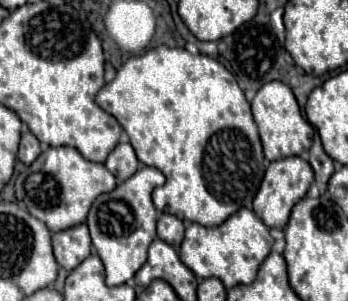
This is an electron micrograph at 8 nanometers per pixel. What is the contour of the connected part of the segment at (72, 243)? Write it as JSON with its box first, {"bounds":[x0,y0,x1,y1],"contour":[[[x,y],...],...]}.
{"bounds":[52,224,92,270],"contour":[[[86,224],[72,226],[62,232],[52,234],[54,258],[64,270],[74,270],[82,260],[86,260],[92,252],[92,242]]]}

